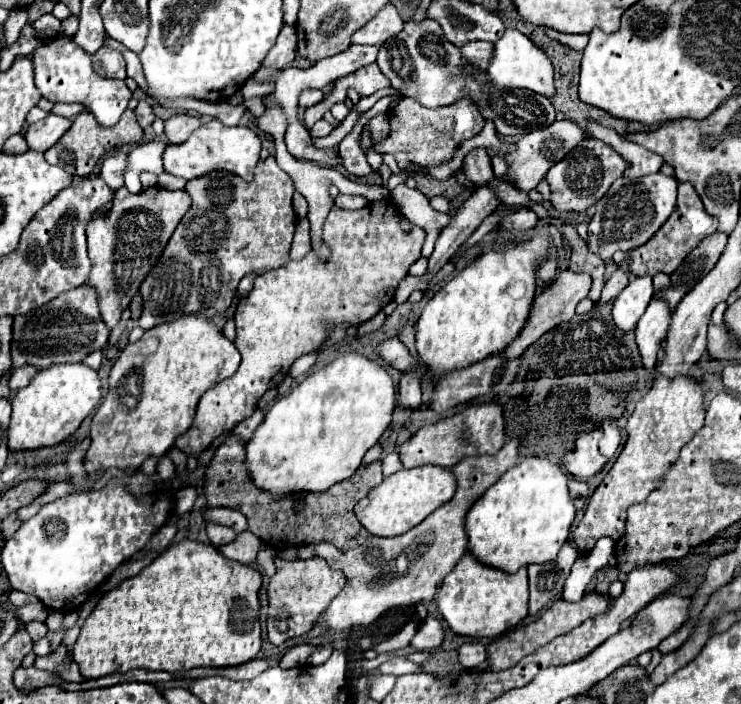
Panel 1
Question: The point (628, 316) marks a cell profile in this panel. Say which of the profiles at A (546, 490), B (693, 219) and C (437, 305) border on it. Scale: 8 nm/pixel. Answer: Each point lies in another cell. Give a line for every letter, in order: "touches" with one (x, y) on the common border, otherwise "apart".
A: apart
B: touches (642, 275)
C: apart

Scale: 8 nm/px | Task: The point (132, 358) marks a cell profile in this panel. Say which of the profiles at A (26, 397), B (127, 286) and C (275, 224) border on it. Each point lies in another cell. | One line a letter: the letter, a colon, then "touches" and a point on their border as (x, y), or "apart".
A: touches (96, 407)
B: apart
C: touches (179, 317)

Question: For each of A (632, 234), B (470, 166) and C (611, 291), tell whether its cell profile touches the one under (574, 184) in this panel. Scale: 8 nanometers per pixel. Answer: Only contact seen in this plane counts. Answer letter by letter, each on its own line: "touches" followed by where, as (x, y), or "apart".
A: touches (609, 187)
B: apart
C: apart

